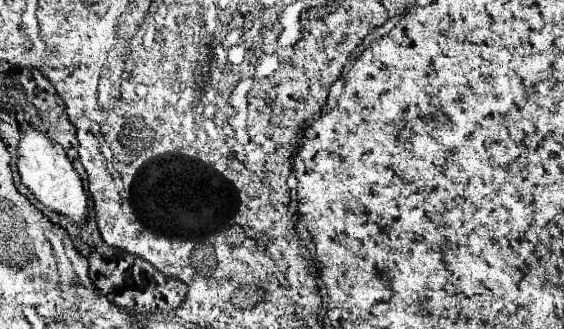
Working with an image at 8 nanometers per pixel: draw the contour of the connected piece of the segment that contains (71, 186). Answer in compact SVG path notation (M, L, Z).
M24 131L18 143L18 173L24 187L48 209L70 217L76 225L82 225L88 217L88 197L82 187L82 179L72 167L70 159L64 155L64 149L58 143L52 143L46 135L38 131Z

